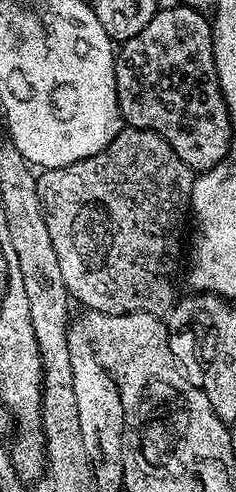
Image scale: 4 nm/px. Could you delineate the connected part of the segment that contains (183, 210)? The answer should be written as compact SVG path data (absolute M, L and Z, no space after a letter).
M123 126L122 132L100 149L92 157L84 157L84 161L76 161L72 165L63 167L45 168L37 176L38 196L40 205L46 213L46 224L48 225L48 237L52 237L52 249L56 249L56 261L60 261L60 277L64 277L64 285L71 300L78 299L89 312L100 312L108 316L122 316L124 313L146 312L149 315L165 316L176 302L174 295L174 278L178 275L178 258L182 255L182 230L188 227L188 212L191 210L190 198L194 188L195 172L190 170L180 157L176 157L176 149L168 145L160 133L140 129L139 127Z

